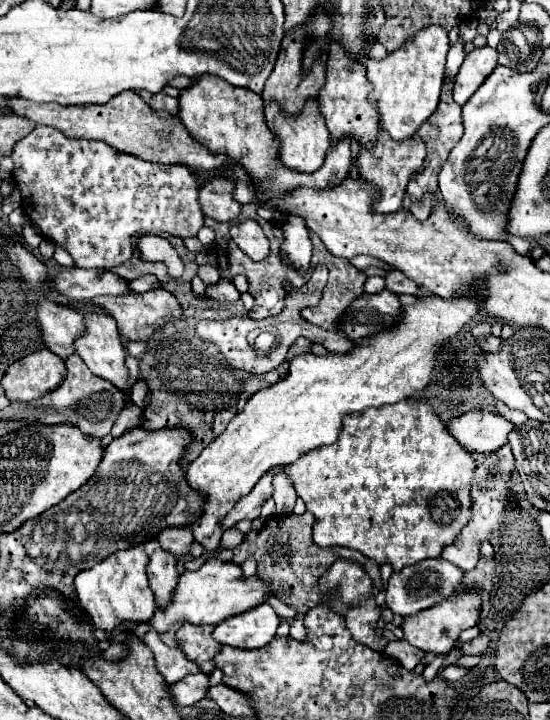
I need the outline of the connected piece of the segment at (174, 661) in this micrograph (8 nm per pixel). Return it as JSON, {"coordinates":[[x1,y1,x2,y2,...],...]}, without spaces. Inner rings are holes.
{"coordinates":[[153,629,145,635,143,641,145,641,145,643,149,645,149,649,153,651,157,669,159,669,159,673,165,677,167,683,177,683,177,681,181,681,185,675,201,673,197,663,191,663,189,659,185,659,185,655,183,655,181,649,171,649,171,647,167,647,167,645,159,639,159,635,157,635]]}

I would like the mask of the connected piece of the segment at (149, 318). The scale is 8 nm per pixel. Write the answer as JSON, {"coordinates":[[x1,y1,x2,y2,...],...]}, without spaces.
{"coordinates":[[161,289,143,293,143,295,129,293,123,297,97,297,93,303,115,317,117,327,119,327,119,335,127,341,147,341,157,331,157,325,163,325,167,321,185,319,179,301,169,291,161,291]]}

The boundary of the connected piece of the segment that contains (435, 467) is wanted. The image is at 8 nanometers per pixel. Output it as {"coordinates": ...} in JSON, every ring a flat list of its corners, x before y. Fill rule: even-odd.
{"coordinates":[[409,399,399,401,395,405,383,405,379,409,367,409,363,413,355,413,349,415,343,421,343,431,339,435,339,439,333,445,327,447,319,447,319,451,311,451,307,455,303,455,299,461,295,461,293,465,285,467,285,473,289,475,297,495,305,501,307,511,311,511,315,515,315,523,313,523,313,541,319,547,349,547,349,549,357,549,361,551,365,557,377,561,379,565,389,563,393,567,393,571,401,571,403,567,411,565,411,563,419,563,423,559,429,557,439,557,443,553,443,547,447,547,449,543,455,541,455,537,459,535,459,531,465,527,465,523,469,521,469,491,471,491,471,479,473,479,473,469,475,469,475,459,473,455,463,449,459,445,457,439,453,439,447,429,445,423,437,417,437,413,423,401,419,403,411,403]]}

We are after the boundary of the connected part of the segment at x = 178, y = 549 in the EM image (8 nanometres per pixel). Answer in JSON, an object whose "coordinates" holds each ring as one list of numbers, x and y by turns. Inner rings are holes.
{"coordinates":[[167,527,159,531,157,541,163,549,171,551,177,559,183,559,187,555,187,547,193,543,193,535,189,527]]}

